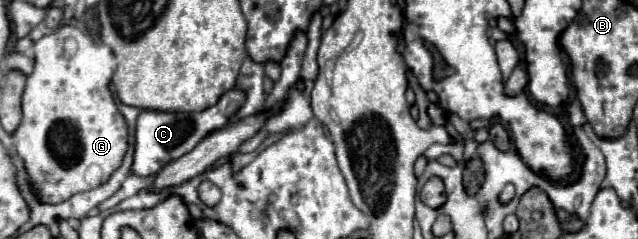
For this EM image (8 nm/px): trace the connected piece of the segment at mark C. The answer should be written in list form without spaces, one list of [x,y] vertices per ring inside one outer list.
[[[234,88],[226,94],[222,94],[222,98],[214,106],[206,108],[204,112],[166,114],[166,112],[156,112],[156,110],[144,110],[136,122],[136,146],[134,146],[132,172],[138,176],[154,176],[168,162],[188,154],[204,136],[208,136],[214,130],[224,128],[228,122],[228,106],[230,104],[240,106],[244,102],[244,98],[246,98],[244,92]]]

